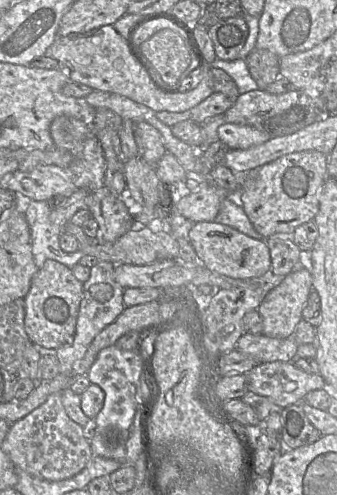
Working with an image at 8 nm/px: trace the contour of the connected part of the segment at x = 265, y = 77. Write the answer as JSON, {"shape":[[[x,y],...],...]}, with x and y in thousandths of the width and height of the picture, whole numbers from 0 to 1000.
{"shape":[[[757,95],[727,121],[739,145],[772,182],[789,182],[831,154],[831,119],[798,101]]]}

